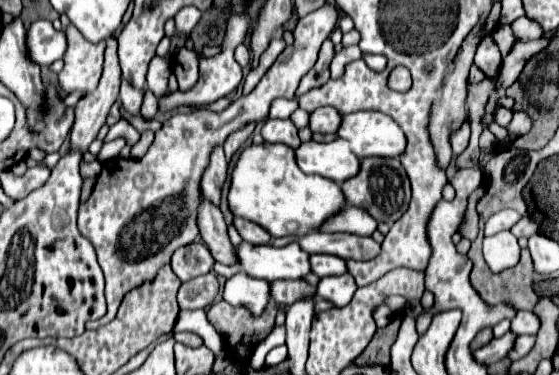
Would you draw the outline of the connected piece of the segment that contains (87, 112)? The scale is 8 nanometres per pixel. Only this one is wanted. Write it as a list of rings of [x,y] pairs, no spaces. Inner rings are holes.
[[[107,40],[103,76],[93,94],[81,98],[75,104],[75,124],[71,128],[71,146],[87,152],[89,144],[95,140],[99,128],[105,124],[109,108],[115,104],[119,96],[121,68],[117,58],[117,40]]]

